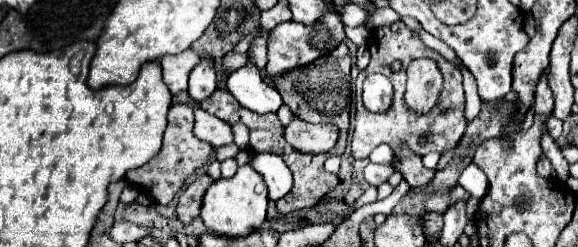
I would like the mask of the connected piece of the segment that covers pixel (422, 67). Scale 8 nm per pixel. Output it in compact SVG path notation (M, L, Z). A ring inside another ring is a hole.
M415 59L407 67L407 109L417 113L429 113L437 107L443 87L443 75L433 59ZM432 83L432 86L429 86Z

